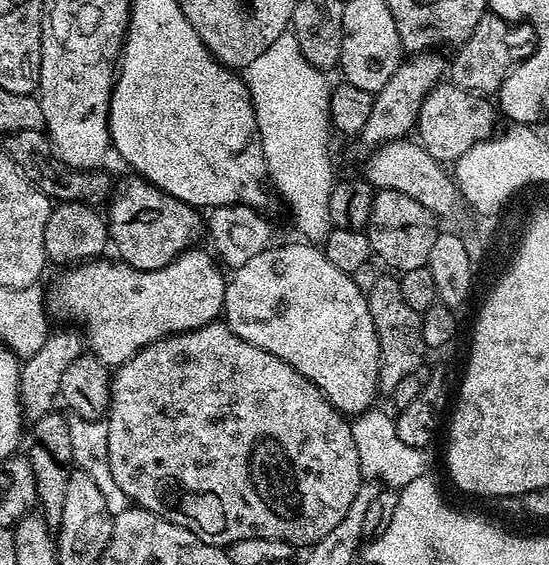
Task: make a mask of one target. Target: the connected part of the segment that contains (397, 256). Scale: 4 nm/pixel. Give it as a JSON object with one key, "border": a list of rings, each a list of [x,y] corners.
{"border":[[[379,190],[373,196],[370,220],[364,228],[364,234],[370,241],[370,250],[378,255],[395,272],[425,267],[428,253],[432,253],[432,241],[436,234],[436,217],[420,201],[404,197],[399,191]]]}

